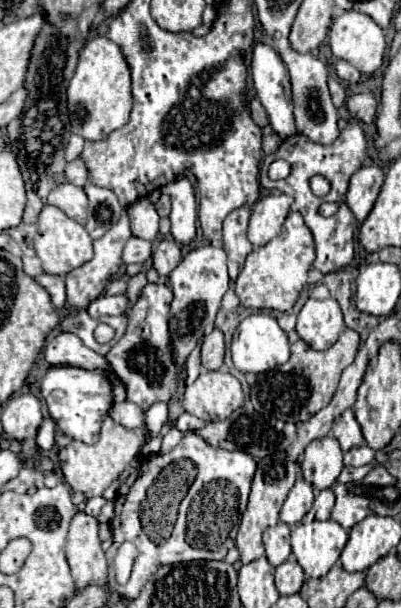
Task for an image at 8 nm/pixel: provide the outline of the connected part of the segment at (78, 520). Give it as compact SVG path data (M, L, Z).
M84 511L74 515L66 539L66 559L72 569L76 589L86 585L106 585L108 561L100 549L96 517Z

